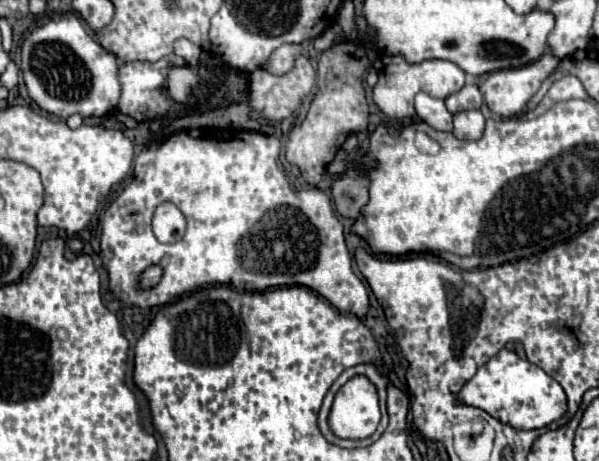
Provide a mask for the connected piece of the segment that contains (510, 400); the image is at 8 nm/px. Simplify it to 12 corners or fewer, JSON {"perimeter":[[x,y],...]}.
{"perimeter":[[499,351],[459,401],[515,429],[567,411],[561,385]]}

